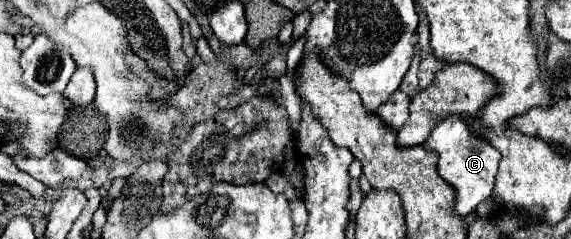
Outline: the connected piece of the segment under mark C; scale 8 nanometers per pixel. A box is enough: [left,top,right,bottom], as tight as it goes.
[424,115,502,217]

